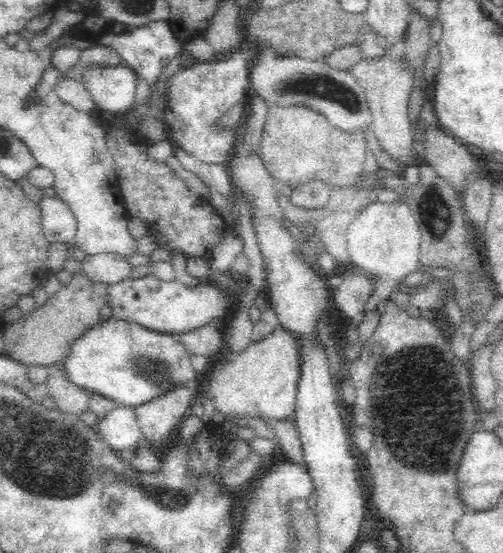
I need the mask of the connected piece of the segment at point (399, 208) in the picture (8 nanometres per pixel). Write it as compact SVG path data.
M404 196L391 203L375 201L367 205L365 211L351 223L347 229L349 264L366 272L374 280L367 309L374 309L389 301L390 294L394 293L396 286L404 286L405 281L413 273L425 269L426 264L419 258L421 241L422 235L417 218Z

